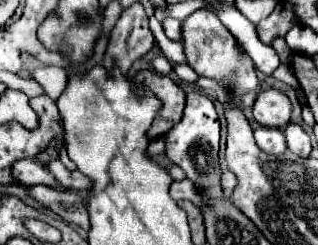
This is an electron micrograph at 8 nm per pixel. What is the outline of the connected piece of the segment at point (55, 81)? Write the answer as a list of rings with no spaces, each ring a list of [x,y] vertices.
[[[43,66],[43,68],[37,68],[31,78],[35,82],[41,84],[41,88],[45,90],[45,94],[53,100],[57,100],[57,96],[63,92],[63,88],[67,86],[67,72],[63,68],[57,68],[57,66]]]

